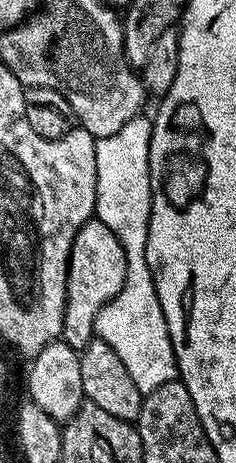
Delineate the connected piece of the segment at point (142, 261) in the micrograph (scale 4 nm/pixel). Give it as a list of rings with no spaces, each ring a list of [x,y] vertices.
[[[144,114],[135,116],[124,123],[117,134],[96,141],[98,182],[94,213],[95,219],[105,223],[117,235],[126,254],[125,286],[96,316],[95,335],[105,340],[114,354],[122,358],[122,366],[126,366],[130,378],[134,378],[134,386],[145,394],[158,390],[158,386],[166,386],[166,382],[178,376],[170,330],[158,302],[154,270],[146,258],[148,223],[152,213],[149,170],[152,120],[146,117]]]

